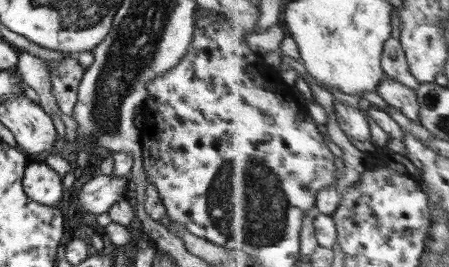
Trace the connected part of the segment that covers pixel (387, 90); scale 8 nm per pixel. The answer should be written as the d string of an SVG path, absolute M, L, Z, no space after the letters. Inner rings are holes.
M386 76L378 91L384 97L384 100L400 109L411 120L420 123L421 106L417 90L394 80L392 76Z

